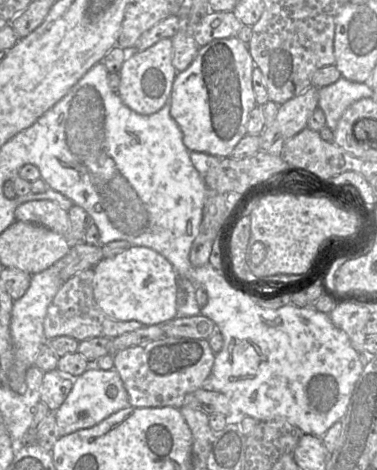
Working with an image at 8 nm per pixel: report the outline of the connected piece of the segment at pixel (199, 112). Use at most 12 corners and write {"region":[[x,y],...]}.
{"region":[[248,45],[199,47],[170,114],[189,152],[229,157],[257,105]]}

